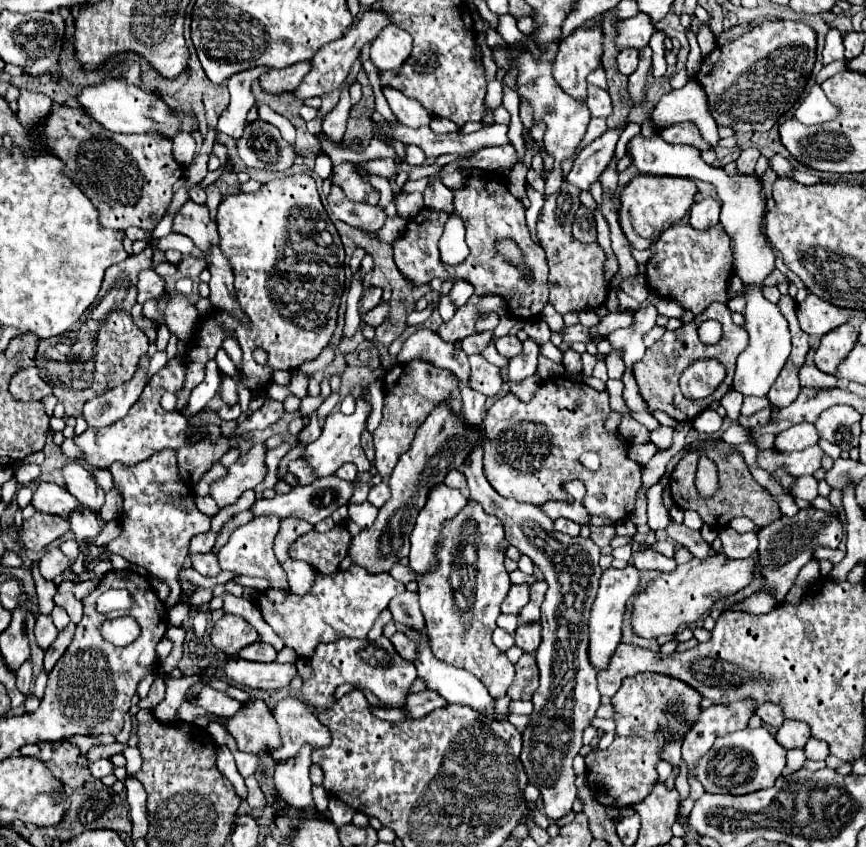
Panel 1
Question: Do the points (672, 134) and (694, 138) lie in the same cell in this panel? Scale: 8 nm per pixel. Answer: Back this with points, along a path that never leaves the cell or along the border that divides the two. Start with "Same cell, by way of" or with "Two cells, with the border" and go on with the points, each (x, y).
Same cell, by way of (682, 132)

